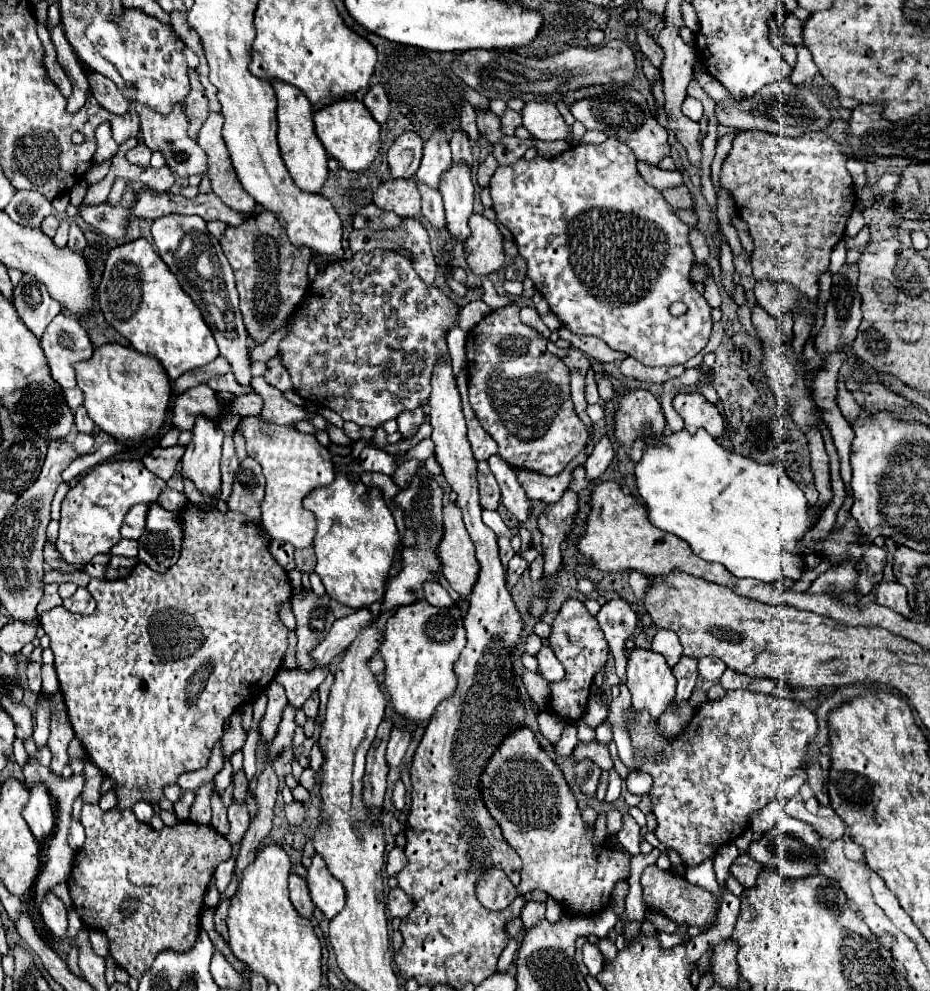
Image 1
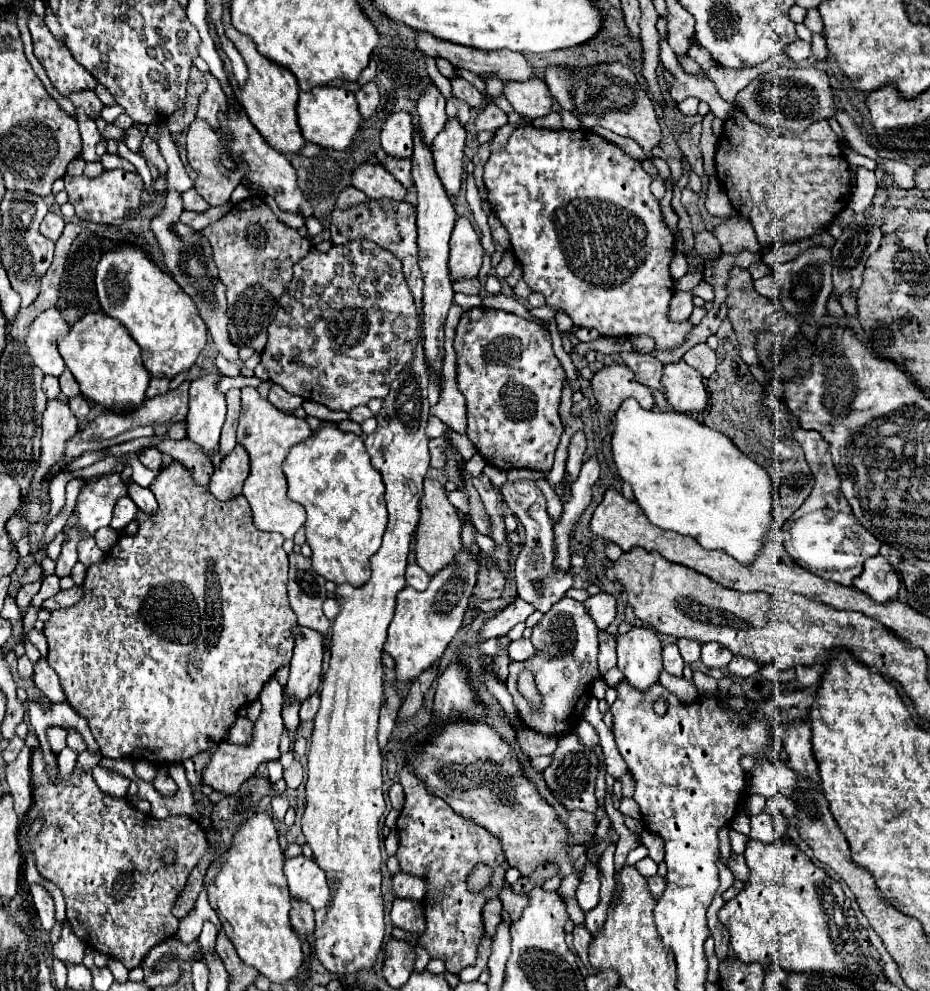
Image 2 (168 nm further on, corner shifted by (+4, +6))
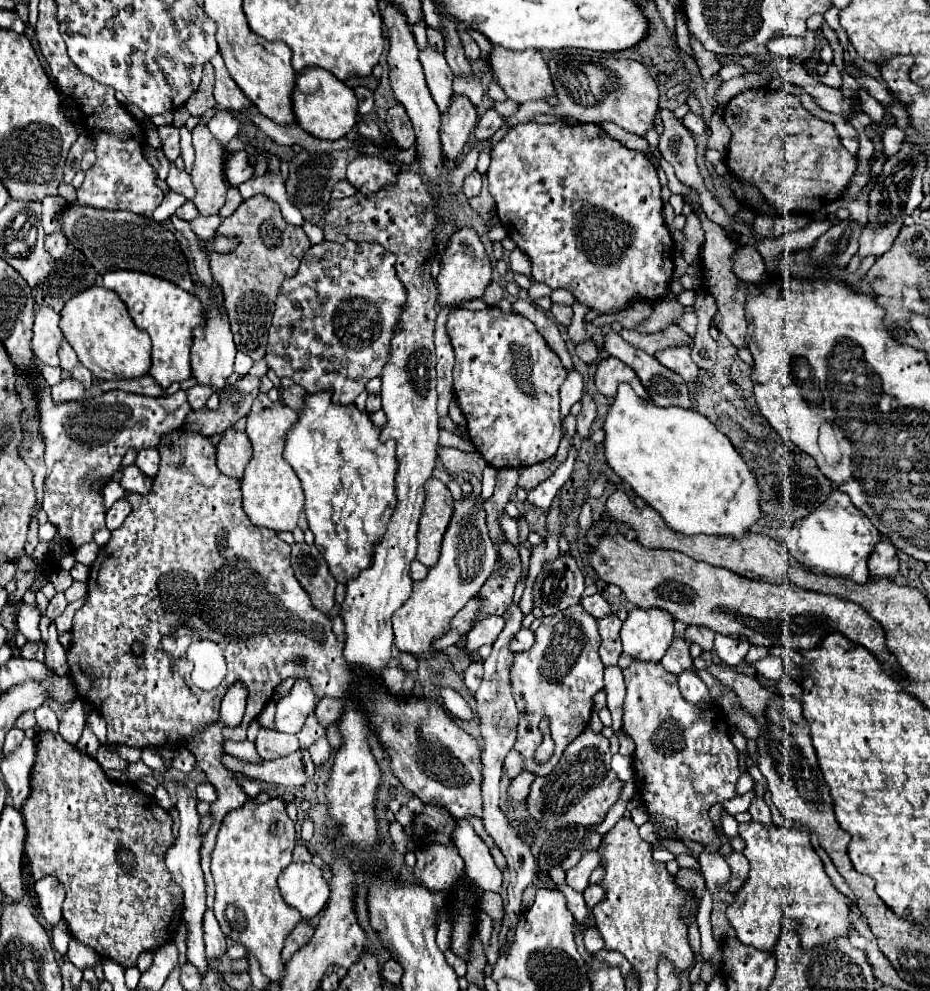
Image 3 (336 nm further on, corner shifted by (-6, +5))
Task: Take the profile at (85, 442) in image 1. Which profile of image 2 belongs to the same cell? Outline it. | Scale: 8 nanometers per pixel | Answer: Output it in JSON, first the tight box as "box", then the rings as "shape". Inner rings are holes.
{"box":[69,396,89,422],"shape":[[[83,396],[73,398],[73,400],[69,402],[69,408],[73,408],[73,414],[77,416],[77,420],[79,420],[79,422],[85,422],[85,420],[87,420],[87,414],[89,414],[89,404],[87,404],[87,400],[85,400]]]}

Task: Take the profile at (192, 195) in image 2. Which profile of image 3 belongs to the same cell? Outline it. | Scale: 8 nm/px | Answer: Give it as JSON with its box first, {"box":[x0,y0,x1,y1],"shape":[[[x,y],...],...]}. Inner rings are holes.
{"box":[190,215,221,240],"shape":[[[200,215],[198,218],[190,222],[191,229],[200,240],[213,237],[219,225],[221,225],[221,217],[219,217],[219,215]]]}

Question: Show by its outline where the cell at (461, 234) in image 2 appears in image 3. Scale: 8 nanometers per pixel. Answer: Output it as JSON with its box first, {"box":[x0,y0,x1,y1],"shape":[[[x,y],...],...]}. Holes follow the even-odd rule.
{"box":[437,227,491,307],"shape":[[[463,227],[451,237],[451,245],[447,245],[447,253],[443,255],[443,265],[437,273],[437,305],[439,307],[455,307],[463,301],[481,299],[485,287],[491,283],[491,263],[485,253],[485,247],[471,227]]]}

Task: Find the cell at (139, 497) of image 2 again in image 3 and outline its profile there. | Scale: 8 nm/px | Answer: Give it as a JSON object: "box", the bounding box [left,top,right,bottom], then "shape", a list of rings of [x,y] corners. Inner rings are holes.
{"box":[121,465,151,495],"shape":[[[127,465],[123,467],[121,471],[121,481],[125,491],[133,491],[133,493],[143,493],[147,495],[149,489],[151,489],[151,479],[149,477],[143,477],[143,473],[139,471],[137,465]]]}

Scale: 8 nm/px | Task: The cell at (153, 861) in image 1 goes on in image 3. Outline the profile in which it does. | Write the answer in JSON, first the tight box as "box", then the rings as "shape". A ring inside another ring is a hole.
{"box":[23,731,183,969],"shape":[[[41,731],[37,735],[37,753],[35,753],[37,761],[31,769],[31,795],[27,797],[27,801],[23,803],[23,819],[25,819],[25,827],[27,827],[27,837],[25,837],[25,855],[29,859],[31,865],[31,873],[35,879],[41,879],[45,875],[53,875],[57,877],[67,891],[65,903],[63,903],[63,919],[69,927],[69,933],[81,941],[83,945],[91,947],[95,953],[99,953],[101,957],[113,959],[117,961],[123,969],[127,967],[135,967],[137,965],[137,957],[143,951],[155,951],[159,947],[163,947],[165,943],[169,943],[181,923],[181,909],[183,909],[183,889],[175,885],[175,881],[171,881],[171,873],[167,873],[167,867],[163,865],[163,857],[167,853],[167,849],[171,847],[173,841],[173,833],[171,833],[171,825],[173,819],[171,815],[151,797],[145,795],[143,791],[139,791],[133,783],[117,783],[107,779],[105,771],[101,769],[101,765],[95,761],[95,757],[81,753],[75,745],[69,745],[59,733],[53,731]]]}

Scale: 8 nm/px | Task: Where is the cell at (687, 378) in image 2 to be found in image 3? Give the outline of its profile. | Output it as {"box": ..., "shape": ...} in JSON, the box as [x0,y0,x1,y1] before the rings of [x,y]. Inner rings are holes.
{"box":[655,345,699,383],"shape":[[[677,345],[677,347],[657,351],[655,359],[667,369],[679,373],[687,383],[697,381],[699,377],[699,367],[691,359],[691,345]]]}

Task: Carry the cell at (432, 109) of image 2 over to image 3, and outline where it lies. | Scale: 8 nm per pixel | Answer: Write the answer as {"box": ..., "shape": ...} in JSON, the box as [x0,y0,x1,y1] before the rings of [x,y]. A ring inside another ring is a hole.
{"box":[419,47,453,111],"shape":[[[427,47],[427,49],[419,51],[419,61],[421,61],[423,69],[425,69],[425,79],[427,79],[429,91],[433,95],[437,107],[441,111],[445,111],[449,107],[451,95],[453,95],[451,67],[447,65],[445,57],[439,51],[435,51],[433,47]]]}

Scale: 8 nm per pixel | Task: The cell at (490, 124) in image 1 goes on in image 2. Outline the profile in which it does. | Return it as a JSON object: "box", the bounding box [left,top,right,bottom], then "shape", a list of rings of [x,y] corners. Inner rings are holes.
{"box":[451,78,483,108],"shape":[[[453,78],[453,80],[451,80],[451,86],[453,86],[453,94],[455,94],[459,100],[467,102],[471,108],[481,108],[481,106],[483,106],[483,96],[481,96],[481,92],[479,92],[475,86],[471,86],[465,78]]]}

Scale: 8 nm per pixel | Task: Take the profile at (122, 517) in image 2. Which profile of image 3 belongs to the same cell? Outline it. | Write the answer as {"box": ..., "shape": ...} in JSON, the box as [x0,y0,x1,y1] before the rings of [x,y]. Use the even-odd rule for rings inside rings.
{"box":[105,499,131,529],"shape":[[[125,499],[115,501],[115,505],[111,505],[111,509],[105,513],[105,525],[107,529],[117,529],[119,525],[123,525],[127,513],[131,513],[131,505]]]}

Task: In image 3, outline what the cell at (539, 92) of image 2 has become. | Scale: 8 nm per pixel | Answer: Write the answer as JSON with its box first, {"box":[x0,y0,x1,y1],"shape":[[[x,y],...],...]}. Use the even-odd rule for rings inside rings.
{"box":[489,45,555,103],"shape":[[[493,45],[491,53],[489,53],[489,69],[491,69],[493,77],[497,79],[497,83],[503,87],[503,91],[507,93],[507,97],[517,103],[527,103],[527,101],[535,101],[535,99],[549,99],[555,95],[549,67],[547,67],[541,51],[527,49],[527,51],[519,53],[519,51],[503,49],[501,45]]]}

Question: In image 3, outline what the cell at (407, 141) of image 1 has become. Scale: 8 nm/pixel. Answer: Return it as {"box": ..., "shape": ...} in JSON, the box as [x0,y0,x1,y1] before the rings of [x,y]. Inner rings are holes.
{"box":[387,105,415,149],"shape":[[[395,105],[389,109],[387,113],[387,127],[389,127],[389,135],[393,137],[393,141],[401,147],[401,149],[409,149],[415,143],[415,131],[411,127],[409,115],[401,105]]]}

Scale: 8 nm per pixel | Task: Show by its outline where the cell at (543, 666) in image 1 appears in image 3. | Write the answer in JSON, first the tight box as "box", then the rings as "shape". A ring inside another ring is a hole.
{"box":[511,627,533,653],"shape":[[[523,627],[523,629],[513,637],[513,641],[511,641],[511,651],[521,653],[521,651],[531,649],[531,645],[533,645],[533,631]]]}

